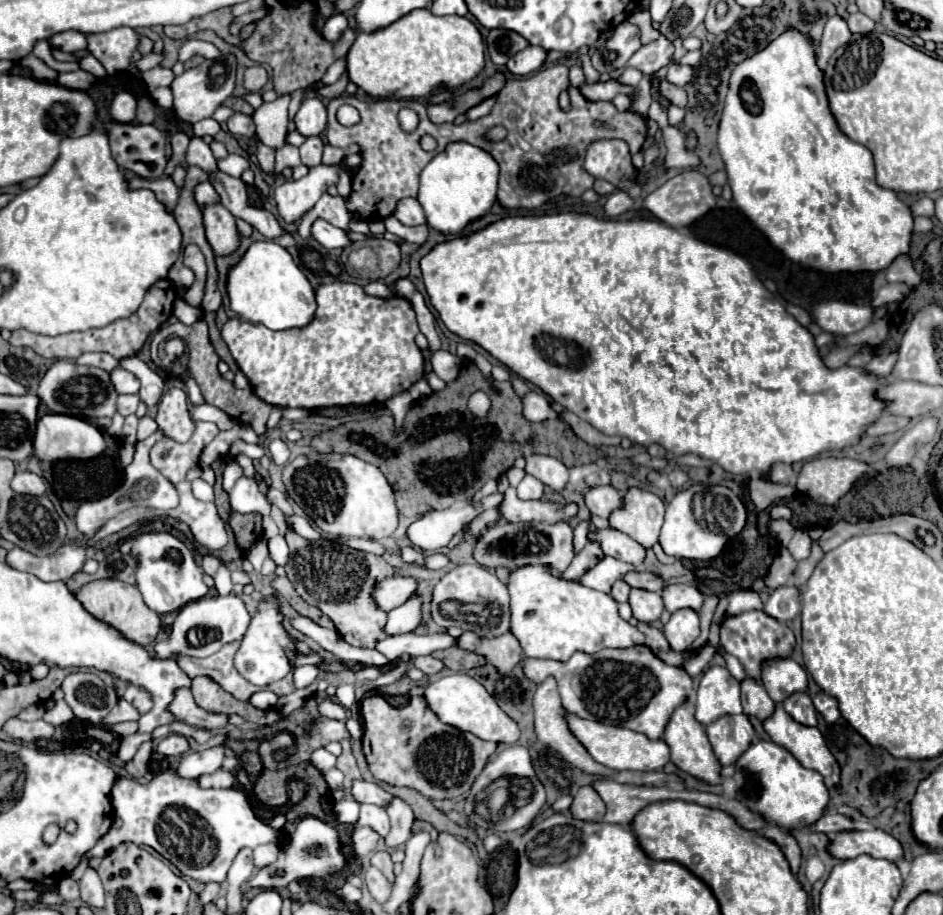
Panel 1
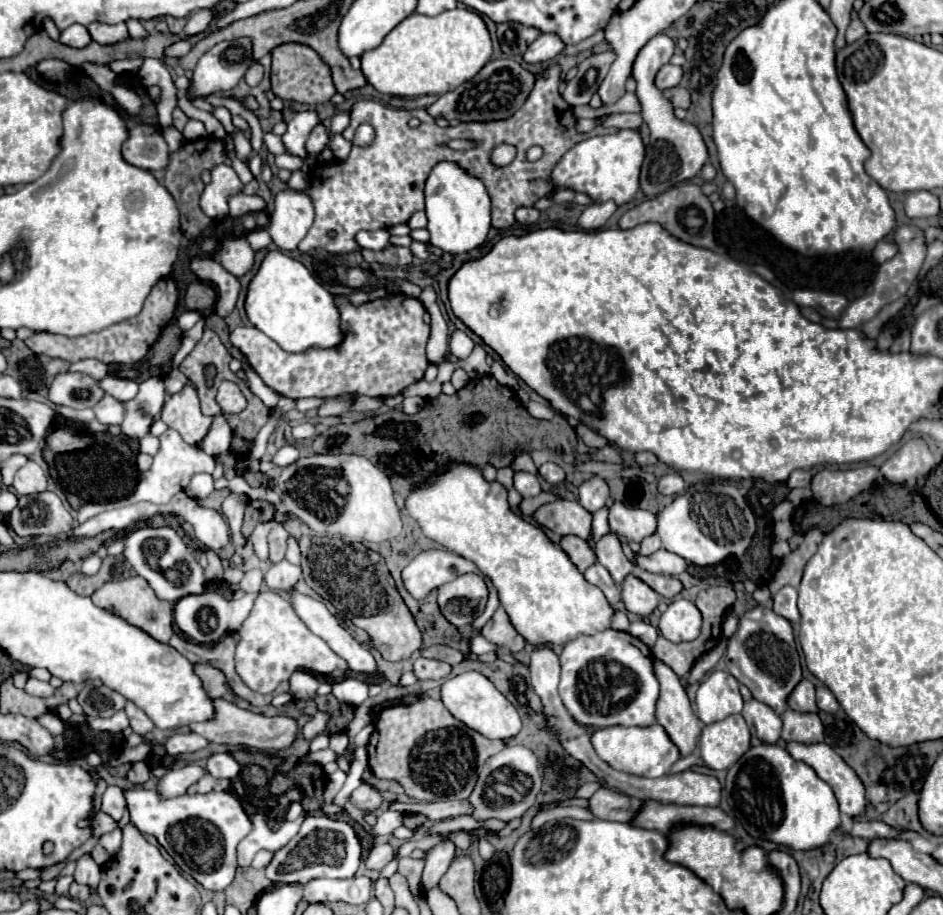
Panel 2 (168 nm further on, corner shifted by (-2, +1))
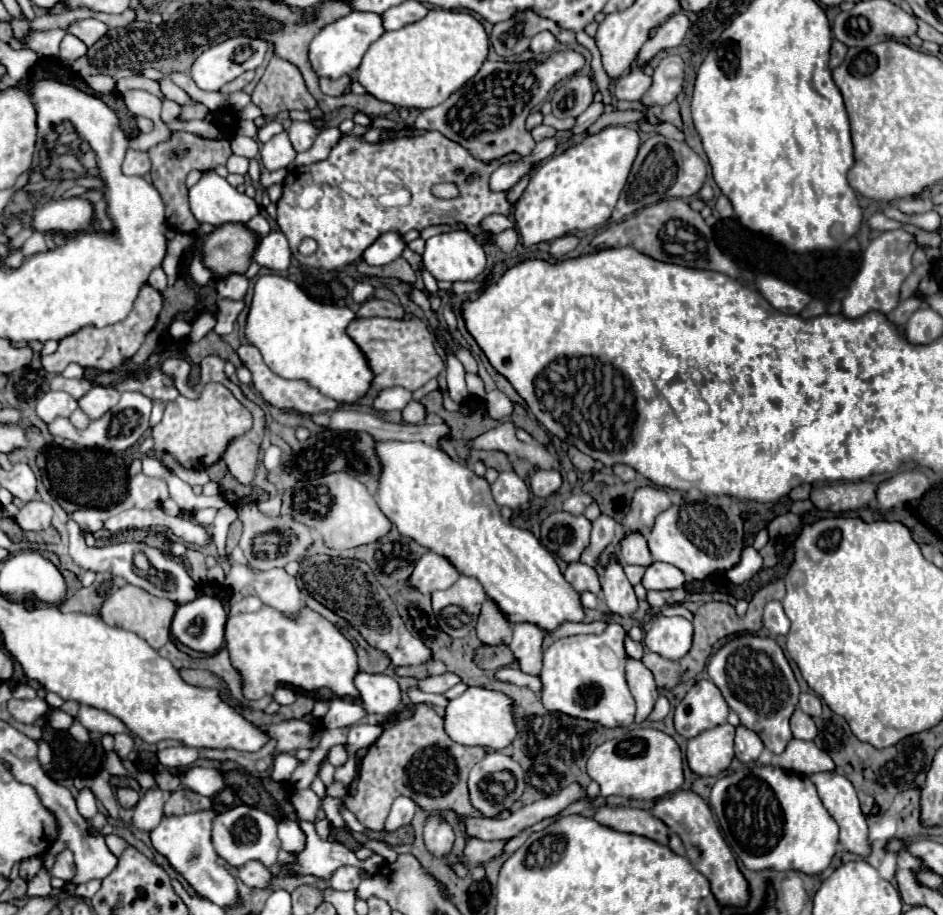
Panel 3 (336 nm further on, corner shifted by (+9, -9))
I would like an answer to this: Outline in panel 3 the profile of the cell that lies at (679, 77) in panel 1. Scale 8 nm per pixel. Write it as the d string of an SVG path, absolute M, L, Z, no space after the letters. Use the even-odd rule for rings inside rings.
M630 71L628 75L620 77L614 83L614 95L616 95L616 99L636 101L636 99L642 99L650 87L652 87L650 75L646 75L644 71Z

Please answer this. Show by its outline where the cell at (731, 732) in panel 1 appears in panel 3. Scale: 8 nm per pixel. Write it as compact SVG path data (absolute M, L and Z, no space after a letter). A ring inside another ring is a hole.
M724 723L688 741L686 759L690 769L702 777L716 777L734 759L734 727Z

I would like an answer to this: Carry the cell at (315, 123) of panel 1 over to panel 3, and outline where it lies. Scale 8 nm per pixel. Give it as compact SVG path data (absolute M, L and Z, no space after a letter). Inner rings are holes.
M282 131L282 133L274 135L268 143L262 145L260 155L262 155L264 167L270 169L270 171L276 171L276 169L288 167L294 161L296 151L294 151L294 147L292 147L292 143L288 139L288 133Z

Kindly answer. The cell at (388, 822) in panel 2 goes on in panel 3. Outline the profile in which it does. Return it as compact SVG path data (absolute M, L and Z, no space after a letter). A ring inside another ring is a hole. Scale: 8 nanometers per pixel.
M398 797L392 805L392 811L384 823L384 831L396 831L402 825L408 825L416 813L416 805L408 797Z

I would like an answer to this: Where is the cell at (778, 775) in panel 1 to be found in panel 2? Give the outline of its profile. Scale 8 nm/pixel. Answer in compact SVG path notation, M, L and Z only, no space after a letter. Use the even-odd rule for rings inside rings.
M783 745L751 747L729 771L727 805L735 821L755 839L767 839L793 851L825 847L841 827L839 805L831 787L803 761L795 761Z

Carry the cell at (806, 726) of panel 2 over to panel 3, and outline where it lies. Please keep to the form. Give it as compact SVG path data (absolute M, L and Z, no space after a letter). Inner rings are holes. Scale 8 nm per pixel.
M790 739L788 747L780 755L772 755L770 763L800 775L834 769L832 759L824 751L820 751L814 745L814 741L802 741L802 739Z

